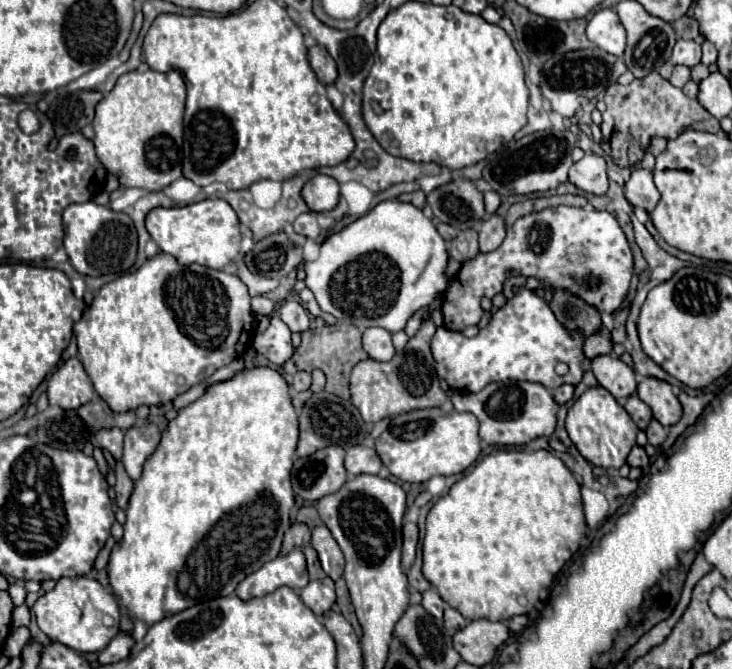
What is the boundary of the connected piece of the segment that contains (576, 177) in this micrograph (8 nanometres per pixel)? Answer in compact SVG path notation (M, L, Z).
M586 152L584 158L570 168L568 180L584 192L602 196L608 190L606 160L594 152Z

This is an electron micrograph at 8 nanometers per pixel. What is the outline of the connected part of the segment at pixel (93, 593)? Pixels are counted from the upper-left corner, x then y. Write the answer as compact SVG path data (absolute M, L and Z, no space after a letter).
M60 578L56 586L34 604L38 628L52 640L76 652L100 652L118 634L120 608L110 590L94 578Z

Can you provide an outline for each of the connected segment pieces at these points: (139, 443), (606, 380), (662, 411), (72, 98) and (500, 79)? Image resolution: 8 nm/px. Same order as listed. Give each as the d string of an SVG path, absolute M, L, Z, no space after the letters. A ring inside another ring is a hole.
M136 422L124 432L124 468L132 480L138 480L142 474L144 462L154 454L160 444L160 428L150 422Z
M598 356L592 360L592 372L598 378L600 386L606 388L618 402L636 394L634 370L620 358Z
M644 378L638 384L638 398L652 408L654 418L664 428L674 426L682 418L682 406L668 382L662 382L658 378Z
M76 90L58 94L48 110L48 118L56 130L56 136L80 132L94 118L94 106L102 100L100 92Z
M406 2L400 8L392 10L378 28L378 58L364 82L364 98L362 98L362 114L364 122L374 134L374 138L394 156L404 156L414 162L438 162L450 170L464 168L470 164L476 164L478 160L486 158L490 152L500 148L500 144L510 142L514 134L524 126L526 122L526 108L528 108L528 88L524 84L524 68L520 62L520 56L516 54L512 40L508 34L496 26L488 24L484 18L476 14L466 14L456 6L436 6L436 4L422 4L422 2Z

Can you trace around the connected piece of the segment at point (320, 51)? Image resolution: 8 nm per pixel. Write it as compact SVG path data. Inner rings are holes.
M312 46L312 48L308 50L308 58L310 58L312 70L316 72L316 76L318 76L318 80L320 80L322 84L328 86L328 84L334 84L334 82L336 82L336 78L338 78L336 62L332 60L332 56L330 56L324 48Z

